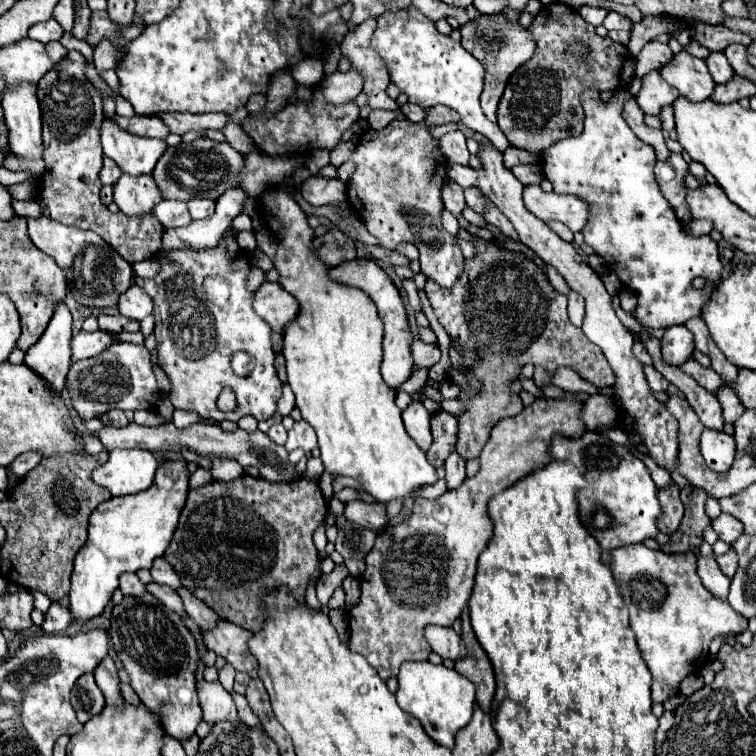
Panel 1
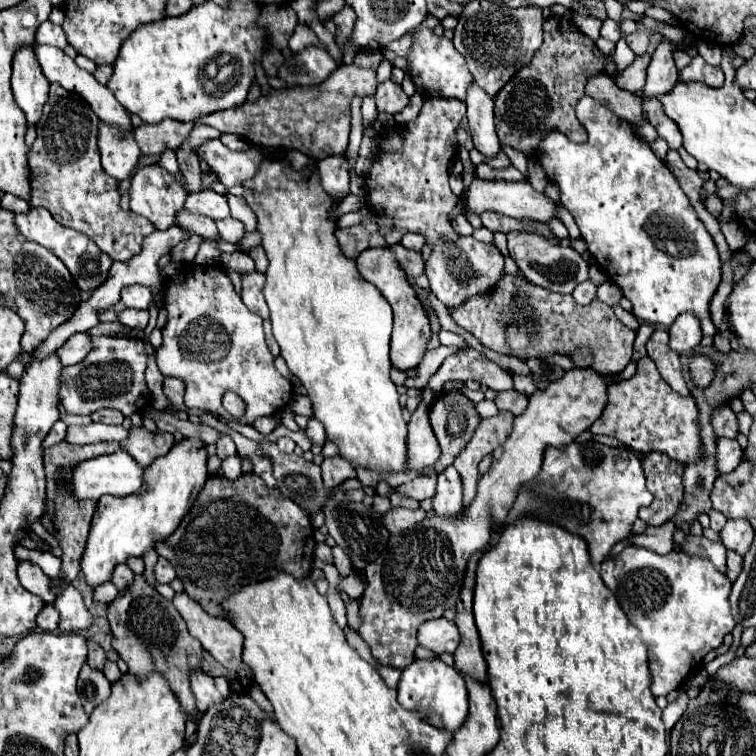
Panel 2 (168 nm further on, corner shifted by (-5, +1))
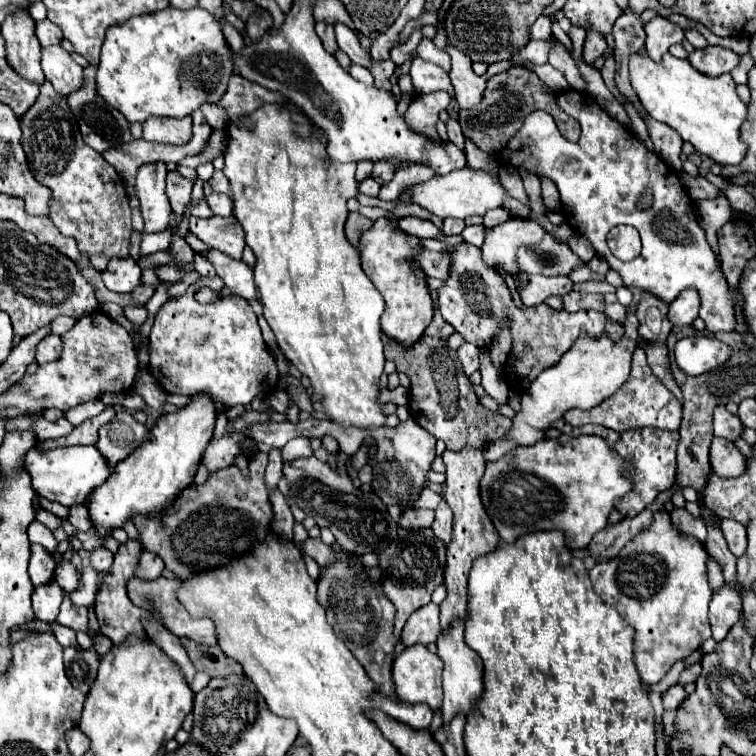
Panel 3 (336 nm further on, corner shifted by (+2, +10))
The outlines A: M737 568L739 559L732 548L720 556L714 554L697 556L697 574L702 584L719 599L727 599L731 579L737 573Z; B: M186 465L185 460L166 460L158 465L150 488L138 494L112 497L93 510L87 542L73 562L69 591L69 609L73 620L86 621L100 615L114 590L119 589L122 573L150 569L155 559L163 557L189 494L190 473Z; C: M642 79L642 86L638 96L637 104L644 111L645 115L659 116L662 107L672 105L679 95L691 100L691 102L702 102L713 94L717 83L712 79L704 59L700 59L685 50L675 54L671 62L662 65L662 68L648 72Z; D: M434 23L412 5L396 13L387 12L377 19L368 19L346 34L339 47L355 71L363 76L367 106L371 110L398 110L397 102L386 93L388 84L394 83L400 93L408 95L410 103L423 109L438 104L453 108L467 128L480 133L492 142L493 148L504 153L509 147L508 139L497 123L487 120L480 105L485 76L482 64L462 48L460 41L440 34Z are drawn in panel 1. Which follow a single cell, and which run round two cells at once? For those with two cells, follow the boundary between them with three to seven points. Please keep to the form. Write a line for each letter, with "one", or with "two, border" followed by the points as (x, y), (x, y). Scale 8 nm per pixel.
A: two, border (715, 556), (715, 561), (721, 571), (730, 579)
B: one
C: two, border (659, 69), (661, 77), (673, 85), (679, 94)
D: two, border (377, 19), (370, 39), (370, 46), (385, 64), (390, 81)

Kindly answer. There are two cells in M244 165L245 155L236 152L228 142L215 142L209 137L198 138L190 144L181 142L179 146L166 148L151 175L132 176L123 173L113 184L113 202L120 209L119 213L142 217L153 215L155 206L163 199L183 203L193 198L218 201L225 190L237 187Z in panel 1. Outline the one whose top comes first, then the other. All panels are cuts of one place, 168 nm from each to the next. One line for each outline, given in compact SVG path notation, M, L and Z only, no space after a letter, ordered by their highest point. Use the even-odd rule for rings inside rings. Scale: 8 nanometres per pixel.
M207 137L198 138L190 144L181 142L179 146L167 147L151 175L163 199L182 201L203 198L218 201L225 190L237 187L241 168L245 165L245 155L236 152L228 142L215 142Z
M123 173L113 187L113 202L120 209L119 213L126 216L153 215L155 206L163 200L152 175L132 176Z

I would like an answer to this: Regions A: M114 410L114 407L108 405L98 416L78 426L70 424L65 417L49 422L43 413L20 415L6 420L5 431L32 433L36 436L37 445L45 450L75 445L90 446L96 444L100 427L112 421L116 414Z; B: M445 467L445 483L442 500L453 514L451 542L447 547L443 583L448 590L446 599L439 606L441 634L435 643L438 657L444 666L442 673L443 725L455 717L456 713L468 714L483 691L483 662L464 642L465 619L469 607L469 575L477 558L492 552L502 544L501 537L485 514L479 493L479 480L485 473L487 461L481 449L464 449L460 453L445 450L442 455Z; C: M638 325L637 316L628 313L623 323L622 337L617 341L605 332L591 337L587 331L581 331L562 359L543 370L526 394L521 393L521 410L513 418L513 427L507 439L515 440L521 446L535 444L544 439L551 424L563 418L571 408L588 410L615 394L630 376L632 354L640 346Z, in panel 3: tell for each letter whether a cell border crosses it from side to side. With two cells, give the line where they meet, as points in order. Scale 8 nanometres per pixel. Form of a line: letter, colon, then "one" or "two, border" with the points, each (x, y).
A: two, border (74, 426), (68, 433), (59, 437), (37, 442)
B: two, border (464, 619), (456, 617), (446, 628), (441, 629)
C: one

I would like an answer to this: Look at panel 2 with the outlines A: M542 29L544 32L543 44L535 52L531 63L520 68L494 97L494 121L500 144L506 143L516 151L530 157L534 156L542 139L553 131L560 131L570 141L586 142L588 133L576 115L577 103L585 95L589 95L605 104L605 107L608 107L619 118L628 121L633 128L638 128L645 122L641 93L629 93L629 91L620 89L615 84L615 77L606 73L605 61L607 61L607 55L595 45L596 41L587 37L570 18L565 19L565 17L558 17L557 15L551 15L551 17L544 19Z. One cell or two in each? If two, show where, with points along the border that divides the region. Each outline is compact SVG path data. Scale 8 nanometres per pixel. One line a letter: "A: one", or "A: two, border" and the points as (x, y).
A: two, border (606, 73), (592, 76), (586, 82), (584, 91), (586, 94)

